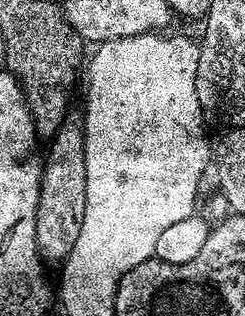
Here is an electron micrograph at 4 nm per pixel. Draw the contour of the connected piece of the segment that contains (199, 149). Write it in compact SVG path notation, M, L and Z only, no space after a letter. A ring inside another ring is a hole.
M154 32L103 42L94 49L97 51L93 59L87 62L89 99L85 102L83 125L89 218L83 218L85 234L79 232L81 242L75 240L81 250L77 250L73 258L81 258L81 270L85 270L89 278L97 278L97 282L109 282L109 278L120 281L117 274L123 277L121 270L128 272L125 262L135 268L133 258L147 262L153 257L158 236L186 213L185 205L196 204L201 177L211 166L211 142L195 88L200 45L196 41L164 42L161 38L164 37ZM161 93L165 93L162 102L141 98L141 94ZM93 234L125 234L125 242L113 242L113 250L109 250L109 242L89 242Z

